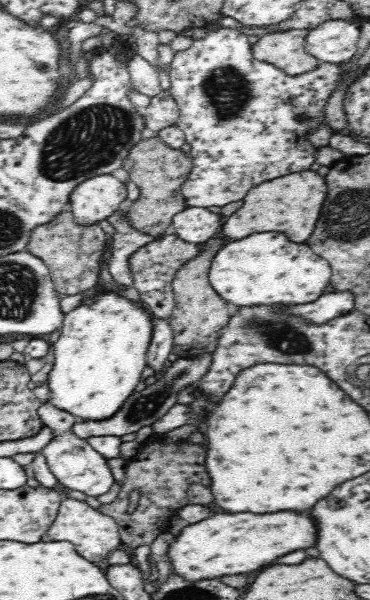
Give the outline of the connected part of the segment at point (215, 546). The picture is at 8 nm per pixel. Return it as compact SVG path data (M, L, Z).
M294 512L280 514L213 514L212 518L190 523L170 542L164 555L175 572L186 582L220 579L236 576L260 566L272 564L278 556L294 548L304 548L314 544L314 524L308 516Z

